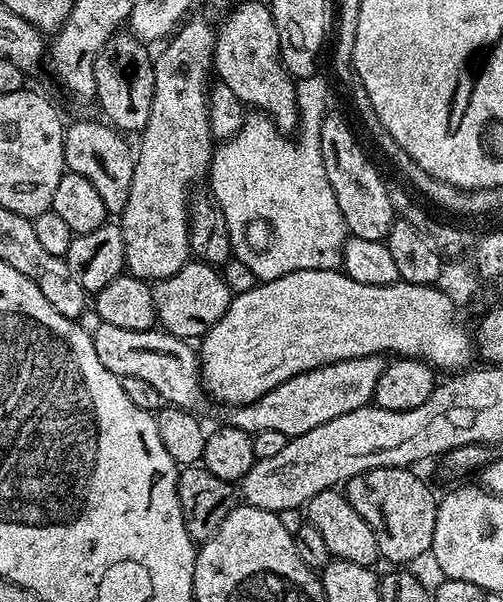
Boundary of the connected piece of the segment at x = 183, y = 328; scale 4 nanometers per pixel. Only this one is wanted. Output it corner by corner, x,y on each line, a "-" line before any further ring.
188,261
177,273
158,280
151,292
158,326
168,335
188,341
202,340
225,317
233,298
222,274
212,264
198,261

